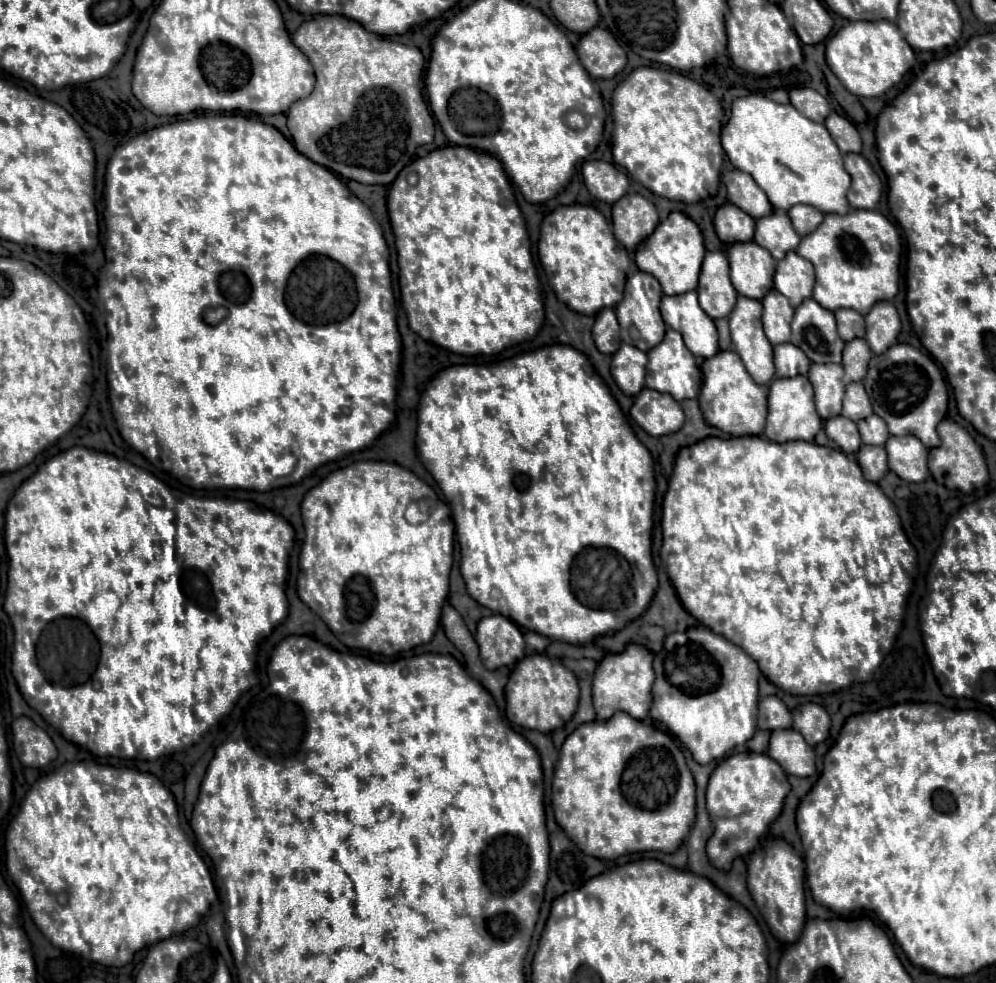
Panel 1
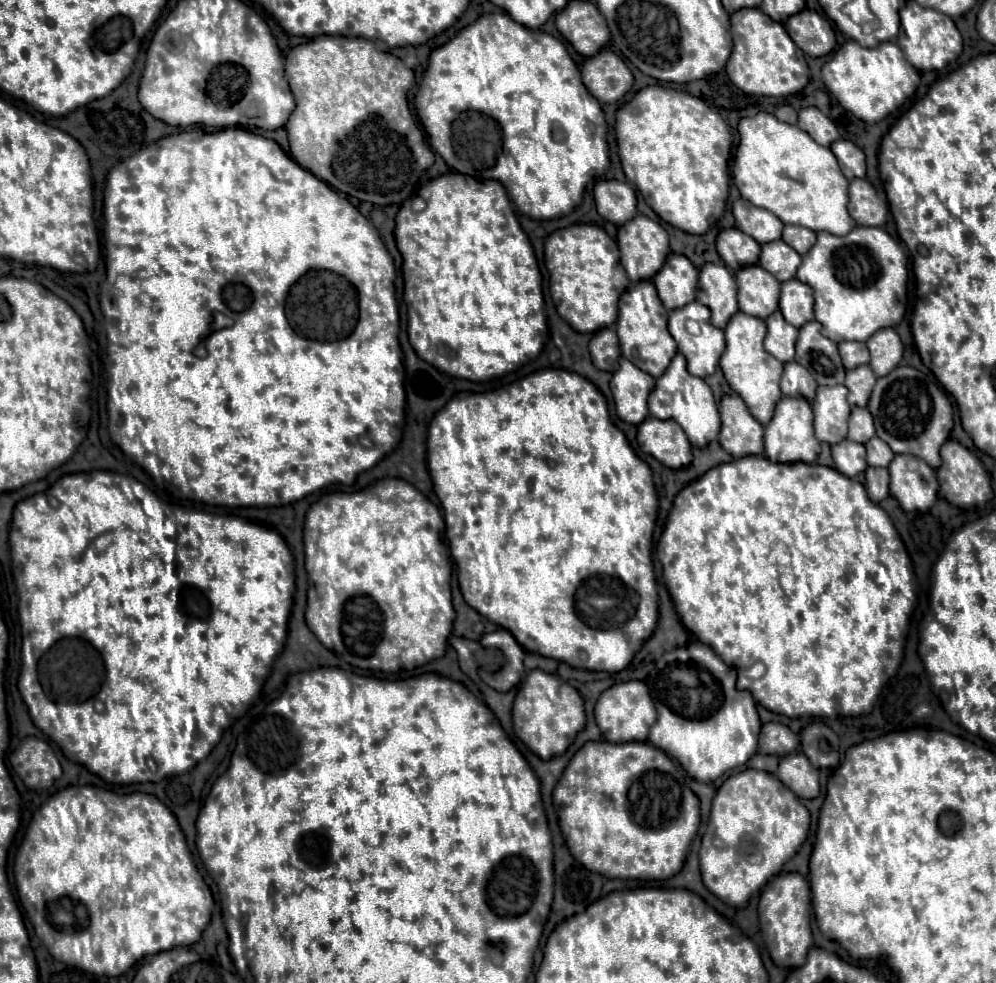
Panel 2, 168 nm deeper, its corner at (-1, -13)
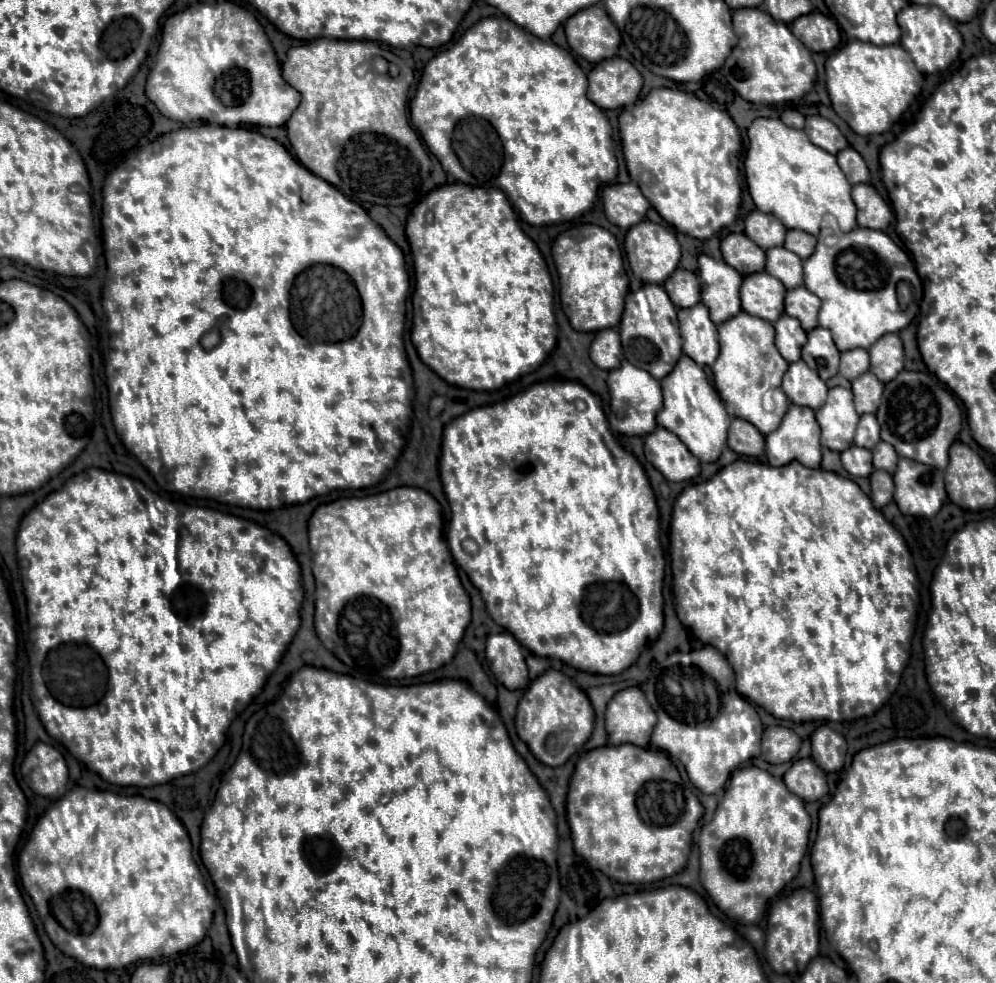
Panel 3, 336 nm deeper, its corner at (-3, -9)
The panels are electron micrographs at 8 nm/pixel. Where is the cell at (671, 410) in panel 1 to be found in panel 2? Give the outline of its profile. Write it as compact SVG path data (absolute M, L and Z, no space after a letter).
M647 419L639 425L637 443L643 453L653 455L661 465L683 471L691 465L691 443L675 421Z

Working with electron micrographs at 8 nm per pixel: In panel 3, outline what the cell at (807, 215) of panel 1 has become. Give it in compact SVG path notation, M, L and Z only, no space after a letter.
M789 229L783 245L789 247L789 251L797 253L801 259L807 259L815 251L817 239L811 233L805 233L801 229Z

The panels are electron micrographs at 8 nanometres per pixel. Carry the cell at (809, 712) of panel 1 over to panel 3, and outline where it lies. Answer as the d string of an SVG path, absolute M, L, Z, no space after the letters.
M821 725L811 735L811 759L823 771L839 771L845 763L847 743L841 733L827 725Z

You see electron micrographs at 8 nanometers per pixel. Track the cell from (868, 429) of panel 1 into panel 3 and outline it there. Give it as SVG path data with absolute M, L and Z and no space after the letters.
M879 441L875 447L873 447L873 467L875 469L885 469L889 473L895 471L895 465L897 465L897 459L899 455L895 453L893 445L885 443L885 441Z

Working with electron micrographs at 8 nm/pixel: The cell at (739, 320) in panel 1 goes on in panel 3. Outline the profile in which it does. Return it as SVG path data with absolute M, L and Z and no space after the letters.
M739 311L733 319L721 323L717 331L721 351L713 365L713 375L719 395L733 417L747 419L763 435L767 435L781 423L789 407L787 395L779 389L781 375L785 373L785 367L789 367L789 363L775 347L775 329L769 321Z

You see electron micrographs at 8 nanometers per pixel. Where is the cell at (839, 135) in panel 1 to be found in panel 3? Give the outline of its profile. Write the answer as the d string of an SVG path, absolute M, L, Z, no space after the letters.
M847 147L847 149L839 151L837 161L839 161L839 167L843 169L843 173L847 175L851 185L869 181L869 169L867 169L863 157L853 147Z

